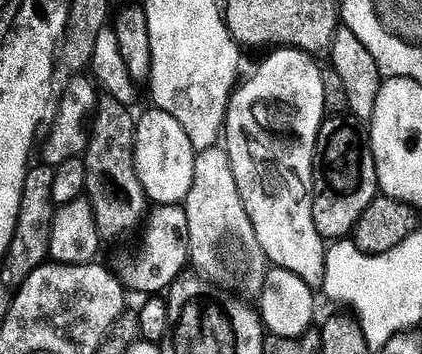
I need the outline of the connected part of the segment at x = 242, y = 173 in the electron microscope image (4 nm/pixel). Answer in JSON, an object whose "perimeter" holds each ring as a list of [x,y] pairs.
{"perimeter":[[[279,46],[274,50],[268,51],[267,54],[268,56],[260,62],[259,69],[247,81],[244,79],[232,92],[231,99],[227,101],[225,147],[229,154],[229,161],[232,163],[233,175],[237,182],[237,189],[240,191],[241,200],[243,200],[245,210],[248,211],[249,219],[253,224],[257,242],[261,244],[261,250],[264,251],[268,261],[276,268],[284,268],[293,274],[297,274],[297,278],[301,278],[312,290],[319,290],[322,289],[323,279],[325,278],[328,245],[325,243],[322,234],[317,230],[317,222],[313,222],[313,194],[311,192],[315,188],[315,147],[317,146],[317,138],[319,137],[323,121],[328,115],[327,107],[325,106],[327,80],[325,75],[323,76],[322,70],[315,65],[318,64],[316,57],[309,55],[308,52],[301,51],[299,48]]]}

